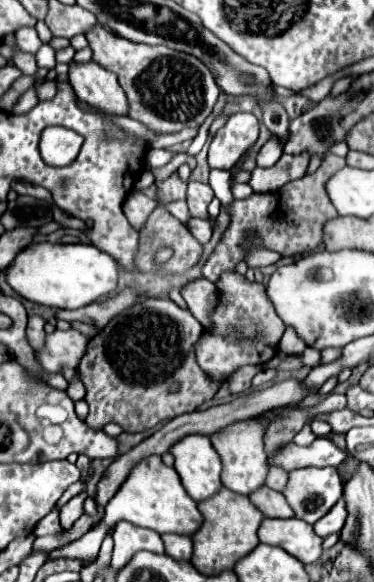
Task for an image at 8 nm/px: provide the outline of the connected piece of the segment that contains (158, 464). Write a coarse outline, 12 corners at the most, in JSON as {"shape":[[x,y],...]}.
{"shape":[[160,455],[136,463],[106,505],[102,523],[54,557],[96,557],[122,519],[192,535],[196,501]]}

